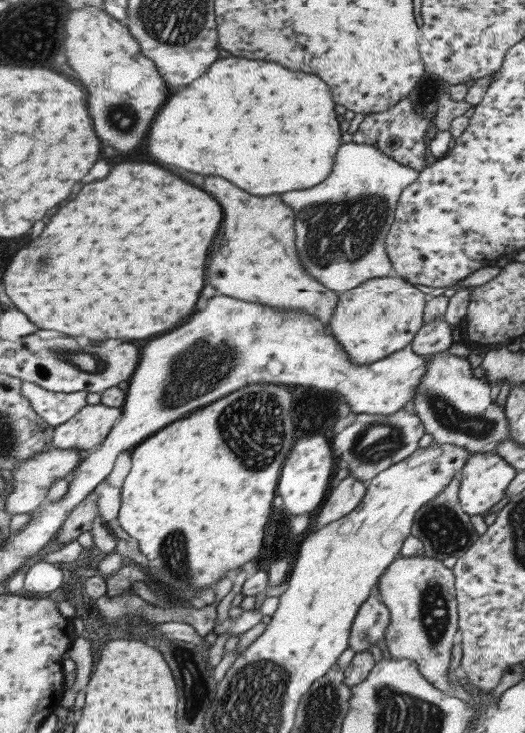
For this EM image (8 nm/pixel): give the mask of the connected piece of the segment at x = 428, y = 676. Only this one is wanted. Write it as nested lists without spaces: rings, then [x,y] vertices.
[[[399,554],[379,578],[374,591],[390,613],[384,638],[391,656],[417,662],[420,674],[427,681],[445,693],[450,692],[448,667],[452,659],[452,640],[459,630],[453,569],[426,554],[412,558]]]

